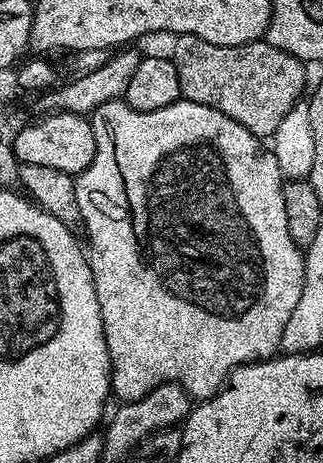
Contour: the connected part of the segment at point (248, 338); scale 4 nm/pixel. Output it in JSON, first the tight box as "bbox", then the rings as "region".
{"bbox":[74,98,306,402],"region":[[[180,98],[176,103],[164,106],[160,110],[148,110],[147,112],[136,110],[132,105],[127,104],[125,99],[113,100],[112,102],[104,102],[104,106],[100,106],[92,113],[89,121],[96,134],[96,158],[92,158],[92,166],[88,166],[88,170],[78,173],[74,185],[76,186],[76,202],[80,202],[81,227],[86,228],[86,236],[90,239],[88,259],[96,286],[96,298],[100,302],[100,318],[104,326],[104,338],[110,355],[110,387],[113,395],[119,396],[117,399],[122,402],[139,400],[147,396],[152,390],[156,390],[156,386],[178,384],[195,401],[210,400],[217,392],[222,391],[226,381],[230,378],[230,373],[237,370],[240,365],[256,364],[259,360],[269,360],[281,349],[284,326],[288,326],[288,318],[292,318],[292,310],[296,310],[296,302],[300,302],[300,294],[304,290],[306,257],[303,249],[296,242],[292,242],[292,233],[288,230],[288,213],[284,210],[284,194],[282,193],[284,177],[280,166],[276,162],[273,151],[266,149],[265,152],[262,149],[263,141],[248,130],[244,130],[244,126],[240,126],[240,122],[232,122],[232,118],[228,118],[228,114],[220,114],[220,110],[212,110],[212,106],[200,106],[191,100]]]}

